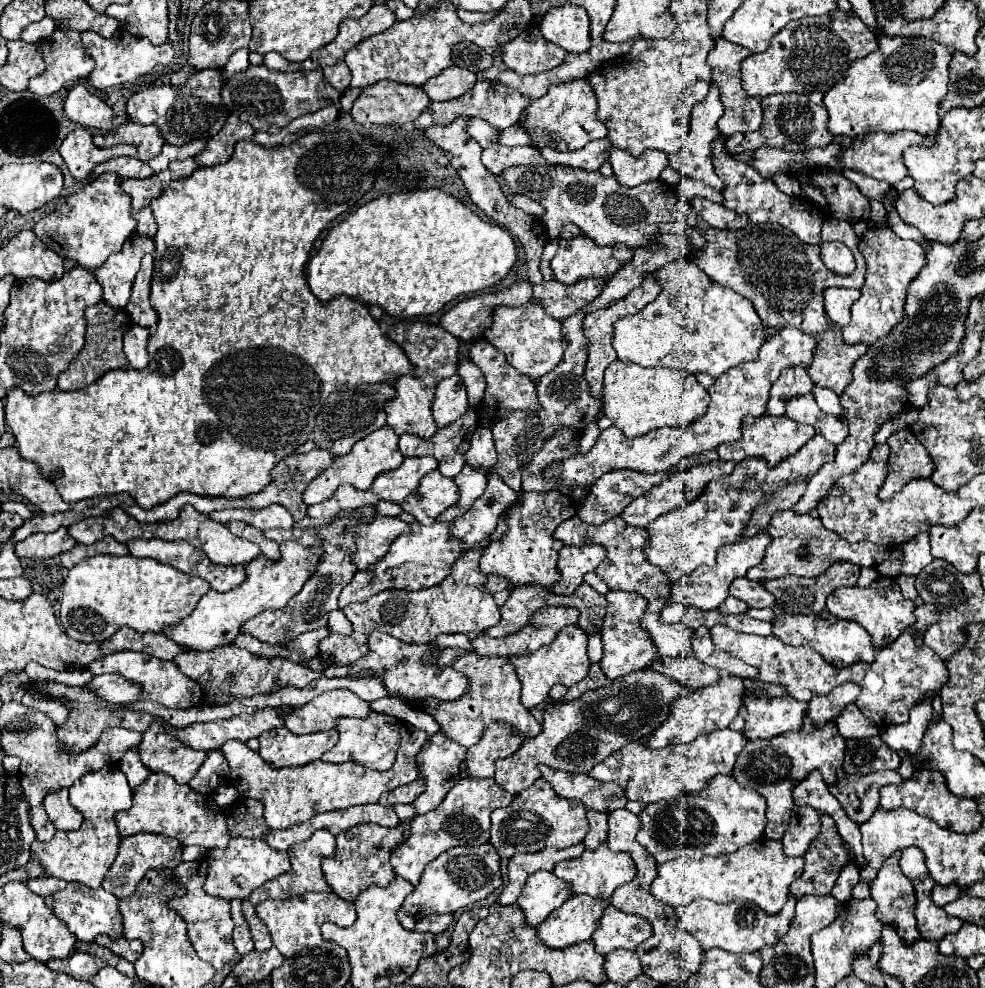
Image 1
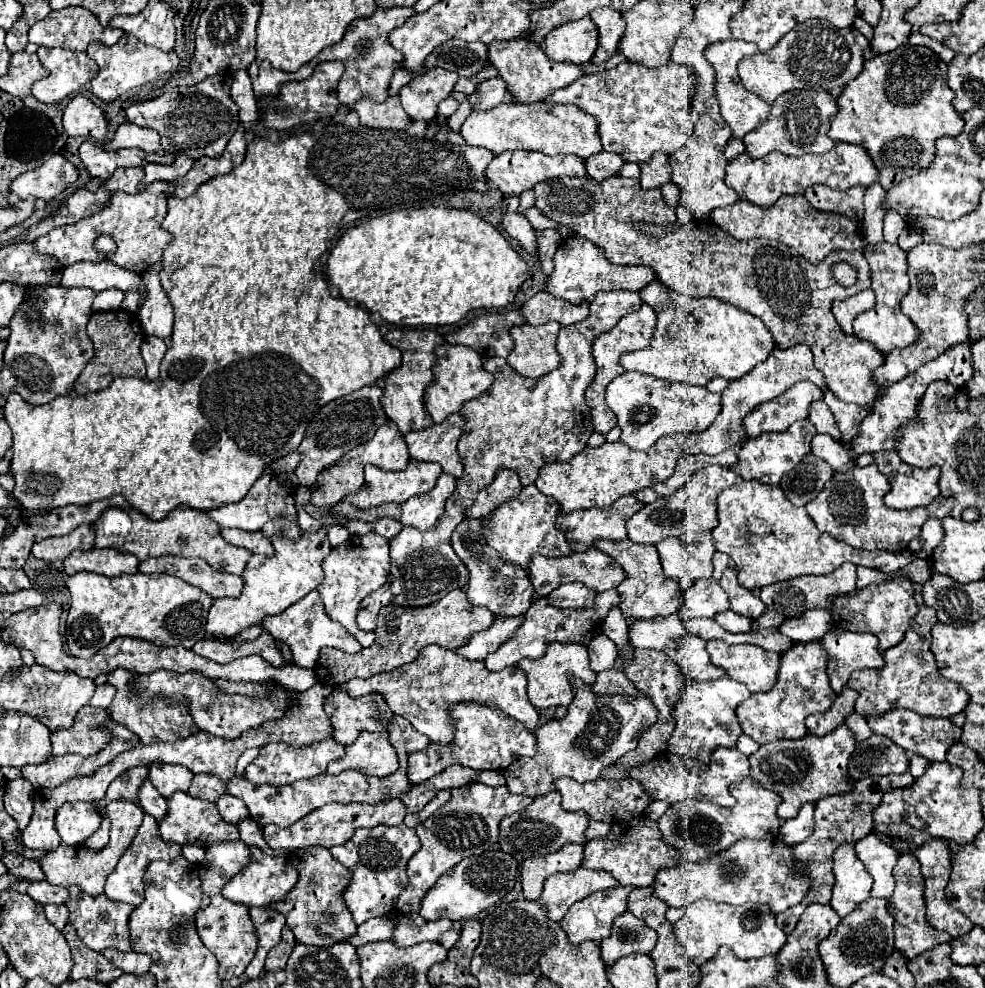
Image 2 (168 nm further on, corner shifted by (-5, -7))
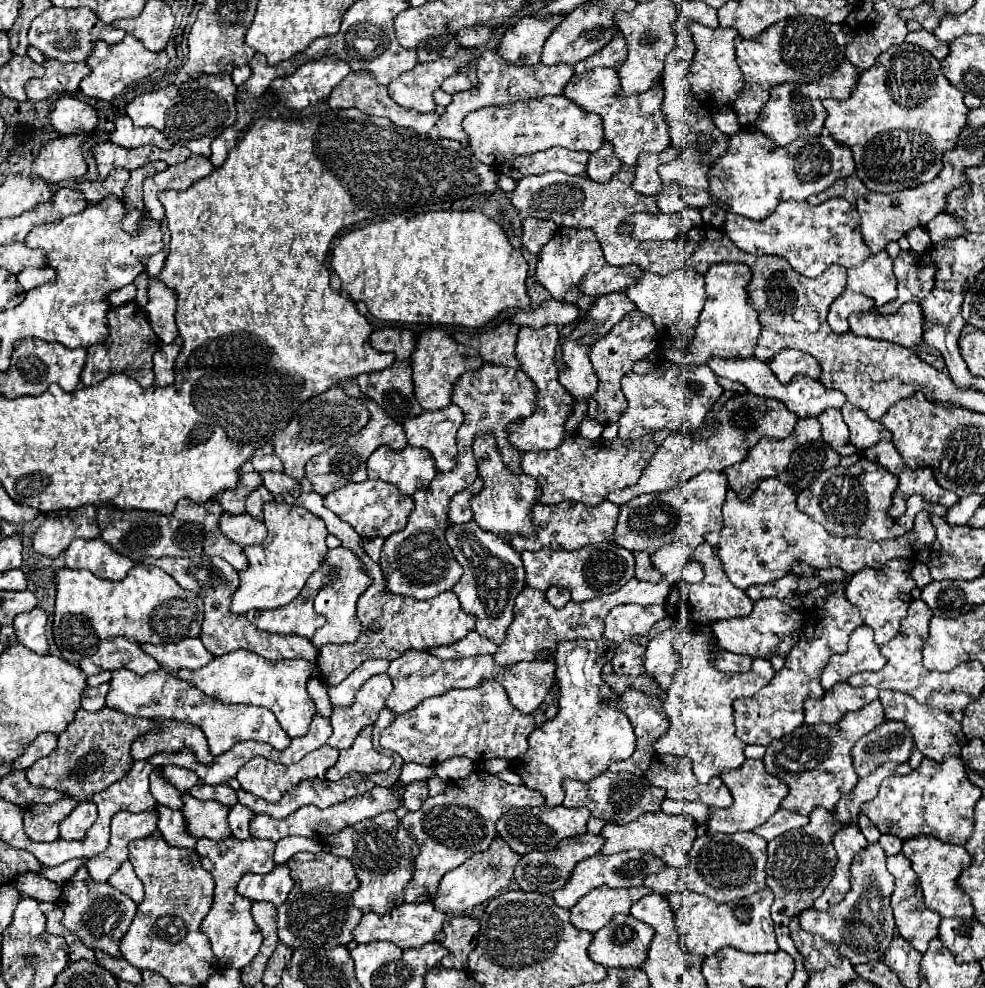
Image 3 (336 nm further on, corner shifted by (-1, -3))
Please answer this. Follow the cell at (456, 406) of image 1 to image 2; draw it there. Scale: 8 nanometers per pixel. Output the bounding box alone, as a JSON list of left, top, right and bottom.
[424,343,494,423]

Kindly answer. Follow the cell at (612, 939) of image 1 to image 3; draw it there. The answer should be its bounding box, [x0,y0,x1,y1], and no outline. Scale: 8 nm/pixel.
[588,913,654,967]

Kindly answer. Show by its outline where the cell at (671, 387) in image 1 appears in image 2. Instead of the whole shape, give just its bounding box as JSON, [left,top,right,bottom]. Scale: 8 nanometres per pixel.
[606,373,720,449]

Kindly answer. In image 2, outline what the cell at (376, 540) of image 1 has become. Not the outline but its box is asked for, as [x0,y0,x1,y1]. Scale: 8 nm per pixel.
[318,531,390,647]

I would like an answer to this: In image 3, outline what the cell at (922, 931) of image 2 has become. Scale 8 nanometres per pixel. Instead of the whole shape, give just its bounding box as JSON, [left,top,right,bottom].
[886,853,940,953]

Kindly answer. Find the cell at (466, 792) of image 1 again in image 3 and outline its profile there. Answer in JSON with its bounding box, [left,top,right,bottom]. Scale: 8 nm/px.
[402,773,544,903]

